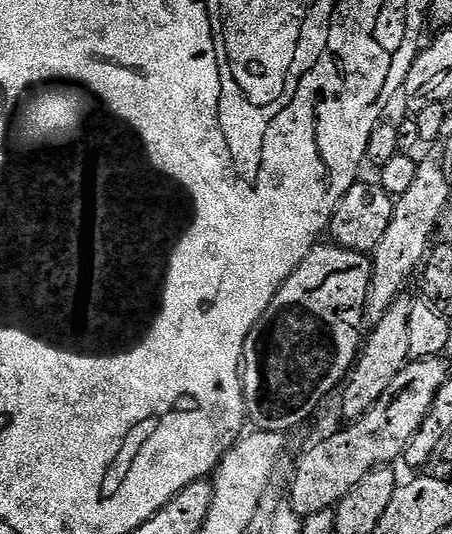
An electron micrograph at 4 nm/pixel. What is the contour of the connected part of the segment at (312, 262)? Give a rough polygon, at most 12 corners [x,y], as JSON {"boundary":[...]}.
{"boundary":[[322,242],[242,351],[255,429],[350,375],[372,260]]}

